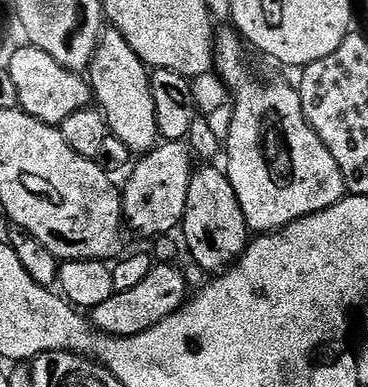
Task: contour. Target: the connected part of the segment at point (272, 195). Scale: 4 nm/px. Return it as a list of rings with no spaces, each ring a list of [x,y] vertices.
[[[221,31],[216,37],[214,71],[228,85],[231,99],[236,99],[236,105],[232,108],[232,121],[228,124],[228,136],[226,132],[226,171],[249,229],[256,234],[279,232],[295,220],[334,206],[344,199],[346,189],[342,170],[338,170],[338,162],[334,162],[334,154],[326,150],[322,138],[318,138],[302,110],[299,91],[293,85],[291,88],[284,80],[264,81],[252,76],[244,61],[244,48],[245,41],[235,31]]]

